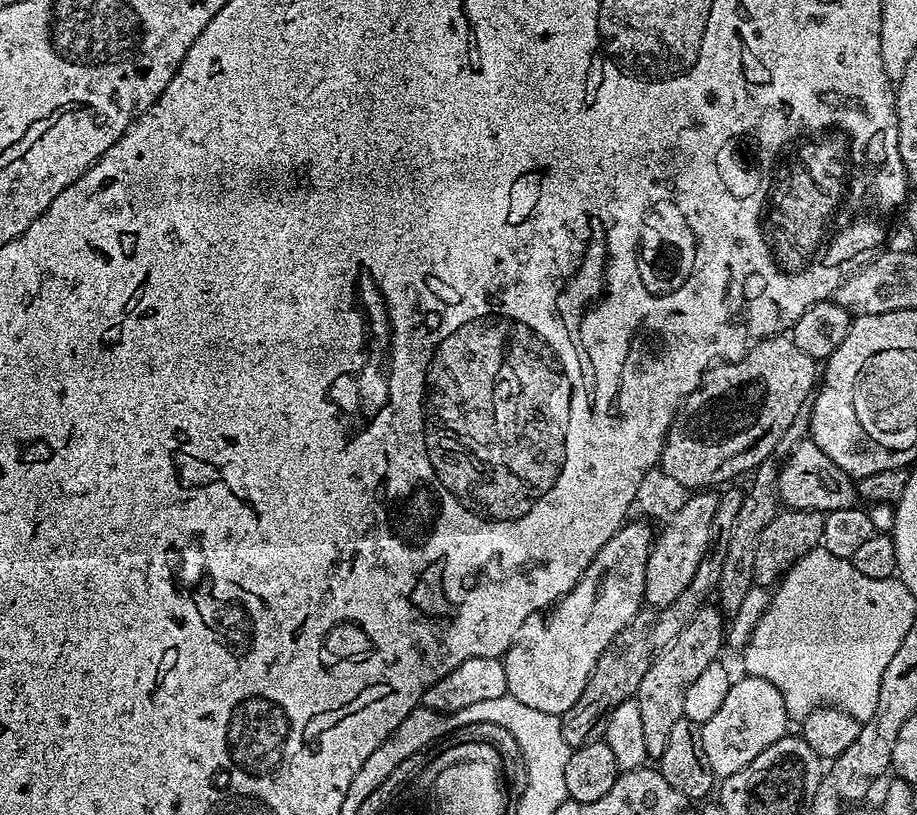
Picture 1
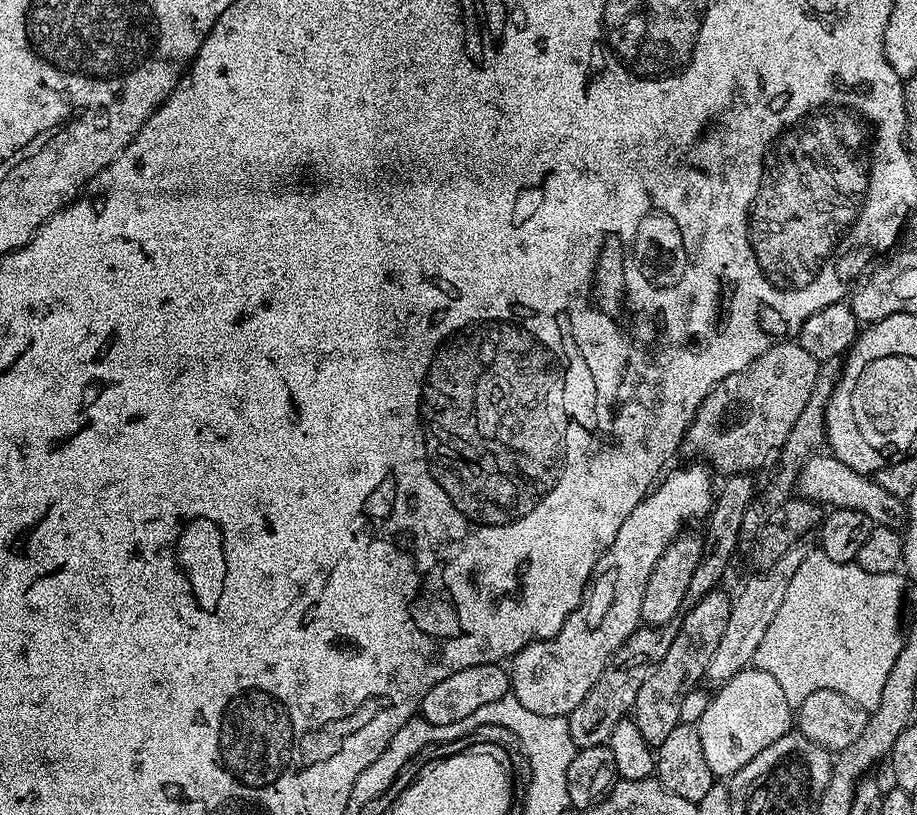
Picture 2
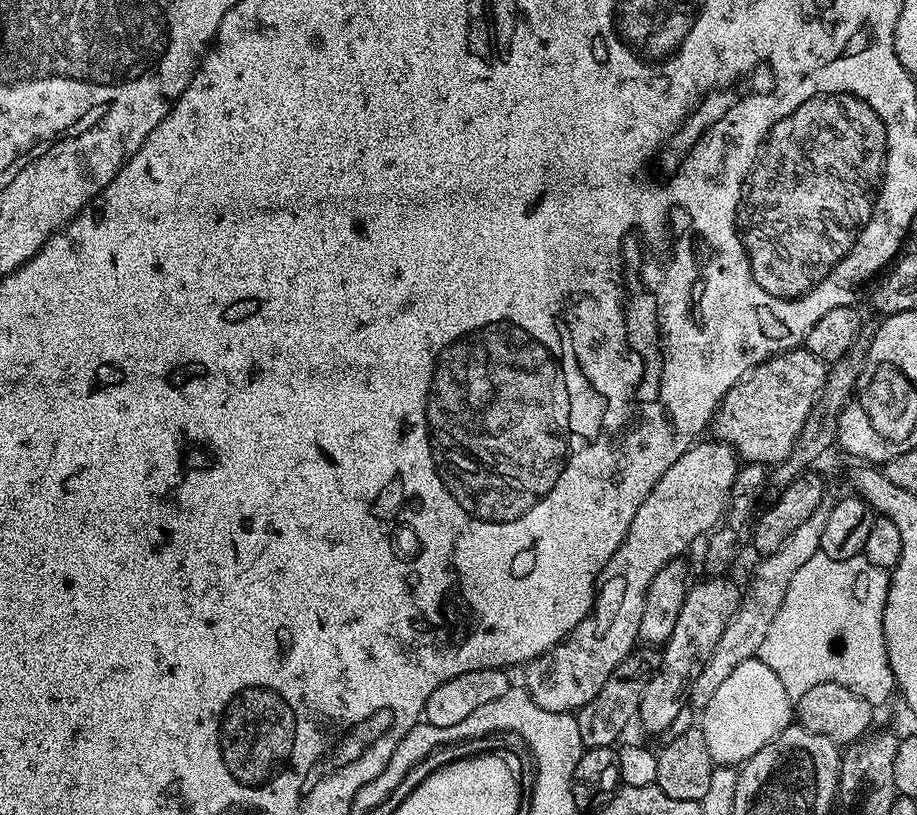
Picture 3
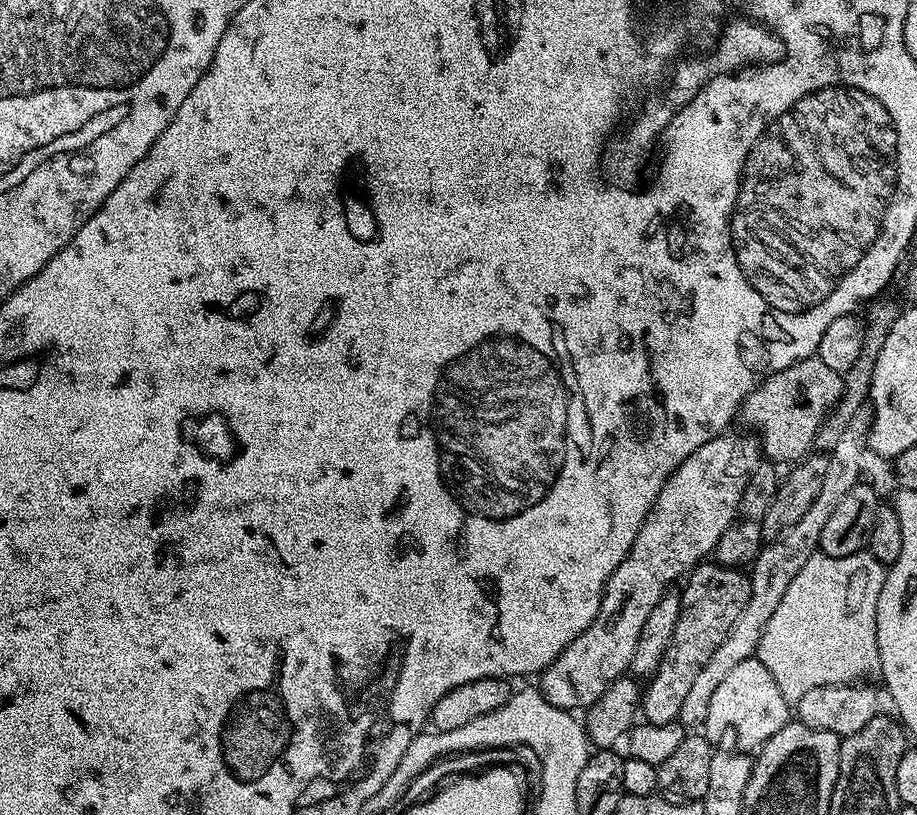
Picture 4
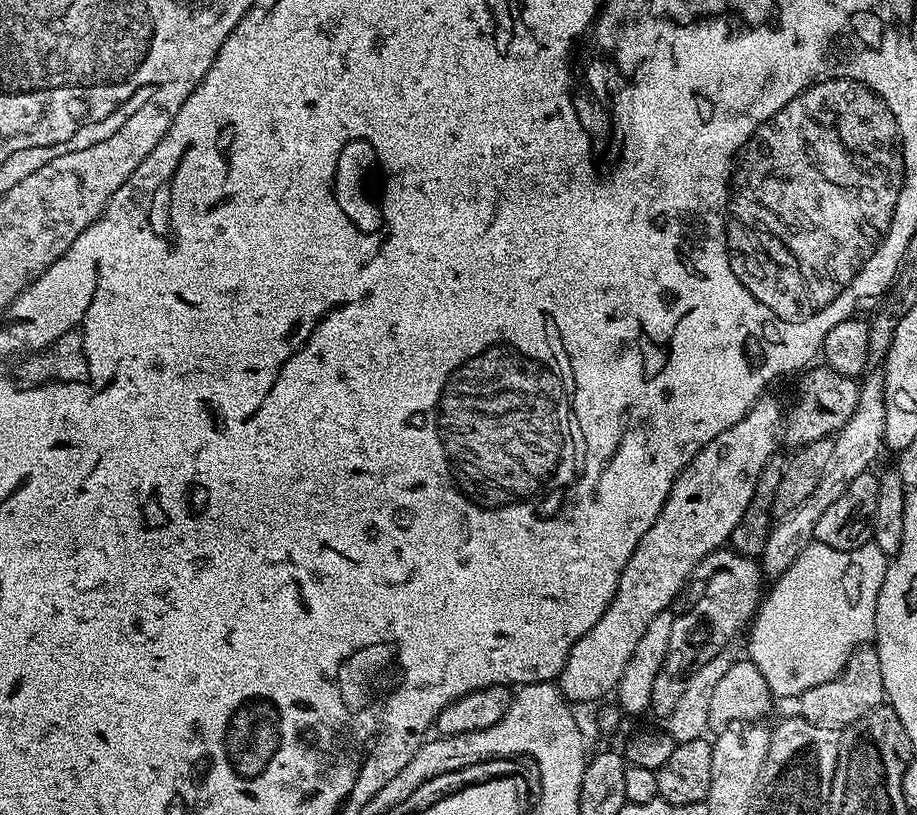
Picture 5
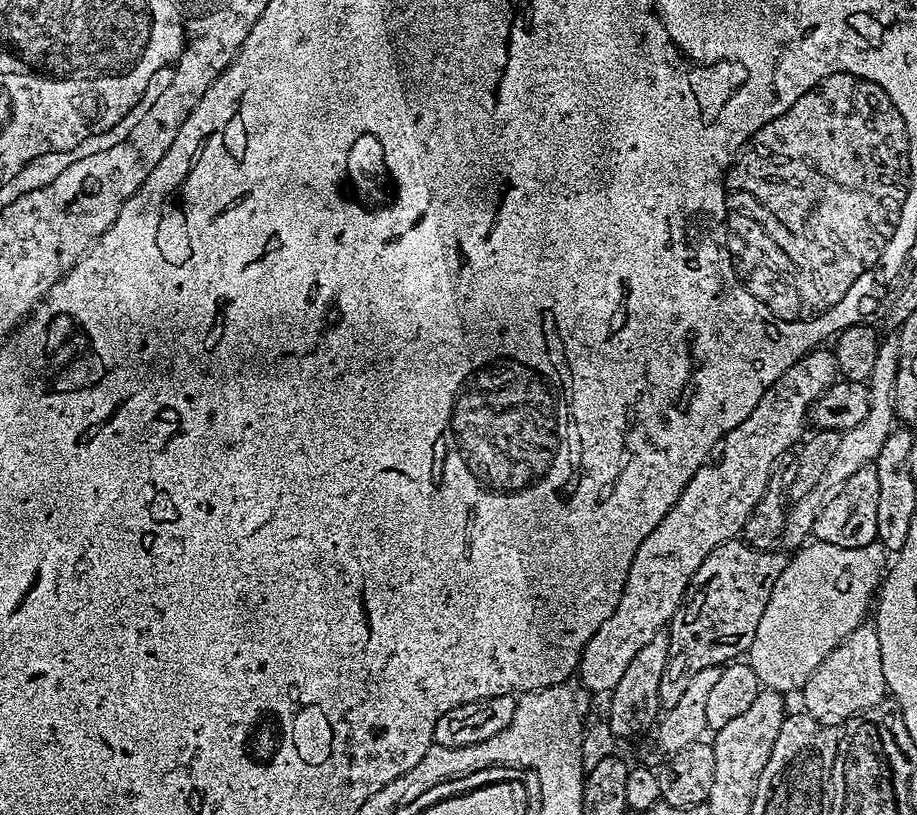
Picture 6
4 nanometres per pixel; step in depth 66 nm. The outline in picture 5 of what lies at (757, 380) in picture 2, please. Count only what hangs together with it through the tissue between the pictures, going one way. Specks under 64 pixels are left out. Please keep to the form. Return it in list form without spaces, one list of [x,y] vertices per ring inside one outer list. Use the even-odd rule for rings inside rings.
[[[812,366],[803,373],[804,385],[800,388],[800,397],[792,408],[792,413],[787,413],[788,429],[783,429],[782,440],[791,446],[803,446],[810,442],[829,439],[840,431],[846,422],[850,422],[850,414],[858,406],[860,384],[853,377],[838,374],[827,366]]]

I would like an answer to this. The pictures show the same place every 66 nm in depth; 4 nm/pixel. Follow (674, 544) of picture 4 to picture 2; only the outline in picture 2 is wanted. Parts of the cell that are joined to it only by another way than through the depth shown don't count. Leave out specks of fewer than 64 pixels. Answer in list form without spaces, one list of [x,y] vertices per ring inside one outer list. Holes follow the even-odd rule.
[[[692,463],[696,464],[688,464],[685,468],[673,467],[649,491],[644,500],[638,502],[634,510],[630,510],[630,518],[626,518],[626,522],[622,522],[622,527],[618,529],[618,538],[614,538],[612,545],[598,558],[584,597],[581,598],[580,605],[566,618],[562,630],[558,630],[558,634],[554,634],[554,638],[549,640],[533,640],[512,657],[510,692],[518,702],[522,702],[522,706],[526,706],[526,710],[534,710],[534,714],[566,718],[572,713],[574,706],[578,706],[578,702],[582,702],[582,698],[590,694],[590,686],[598,682],[602,670],[606,670],[618,646],[622,646],[622,642],[626,642],[626,638],[630,638],[630,634],[634,634],[634,630],[641,627],[642,594],[646,594],[646,582],[650,578],[650,570],[654,570],[654,562],[658,562],[662,550],[666,550],[666,546],[670,546],[670,542],[685,531],[684,523],[688,516],[704,518],[712,510],[713,473],[703,463]]]

